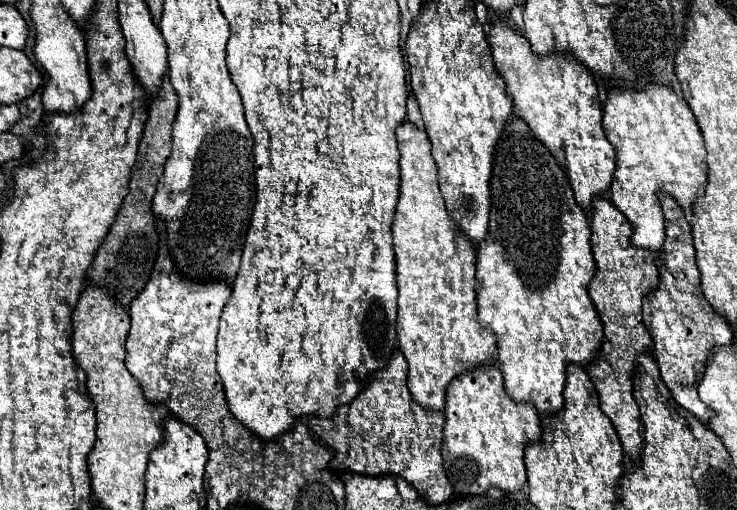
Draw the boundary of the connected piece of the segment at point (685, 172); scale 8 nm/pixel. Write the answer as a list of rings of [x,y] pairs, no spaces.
[[[649,82],[639,90],[611,88],[603,104],[603,130],[617,150],[617,168],[611,182],[611,200],[633,224],[637,248],[661,250],[665,224],[657,190],[673,196],[681,208],[691,208],[701,188],[705,190],[705,148],[703,136],[687,102],[669,86]]]

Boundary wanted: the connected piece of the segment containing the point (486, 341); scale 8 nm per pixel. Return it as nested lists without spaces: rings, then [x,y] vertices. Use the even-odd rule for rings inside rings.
[[[409,118],[397,126],[397,144],[399,144],[399,202],[393,220],[393,248],[397,262],[397,286],[399,286],[399,312],[397,312],[397,338],[399,348],[407,358],[409,376],[407,386],[417,404],[429,410],[445,410],[445,388],[461,372],[489,364],[495,358],[495,336],[489,328],[479,324],[477,318],[477,298],[475,298],[475,246],[457,232],[457,224],[445,208],[445,200],[439,190],[437,164],[431,156],[431,142],[423,130],[419,130]]]

